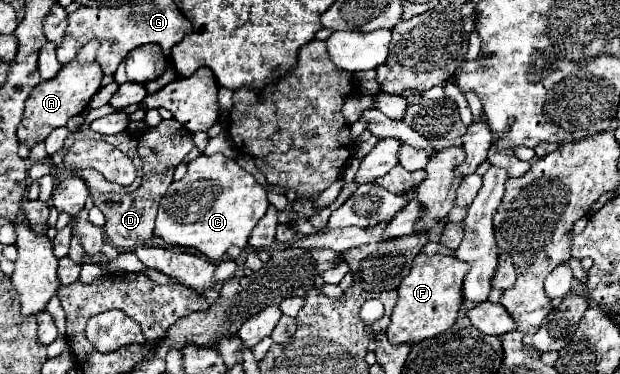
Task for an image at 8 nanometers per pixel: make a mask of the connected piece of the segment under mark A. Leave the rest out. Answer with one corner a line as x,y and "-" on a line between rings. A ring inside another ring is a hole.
92,39
88,41
78,53
76,57
66,63
56,77
44,81
44,83
38,83
32,93
28,95
26,99
26,109
24,109
24,117
18,125
18,141
26,143
28,147
36,145
36,143
42,143
56,127
64,127
66,121
74,115
80,115
84,111
84,107
90,103
92,95
100,89
100,83
102,83
102,69
100,65
96,63
96,51
100,47
100,41
98,39

